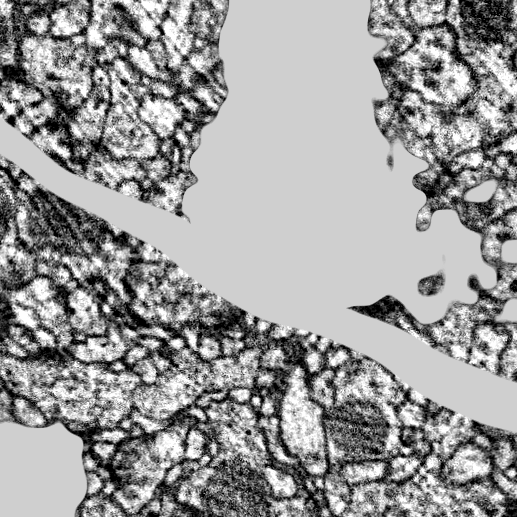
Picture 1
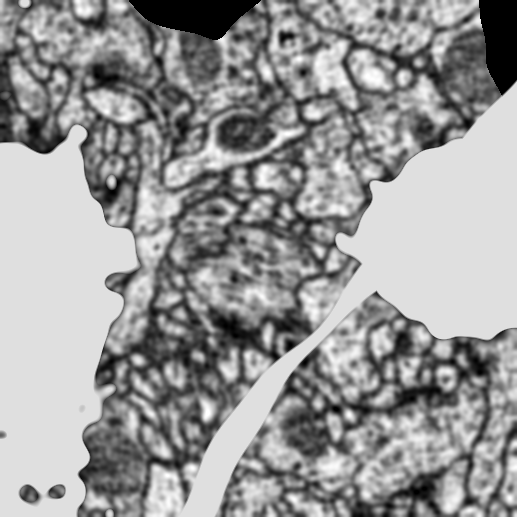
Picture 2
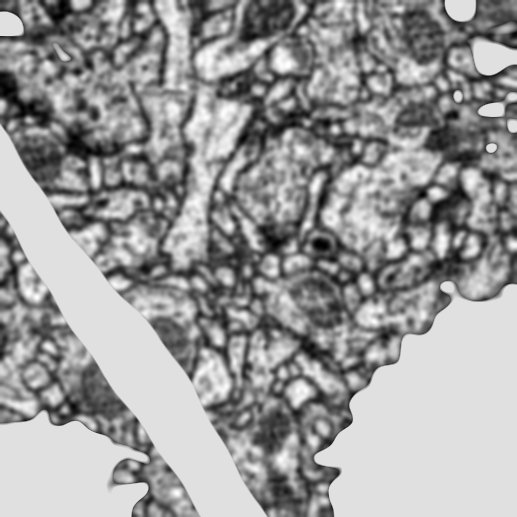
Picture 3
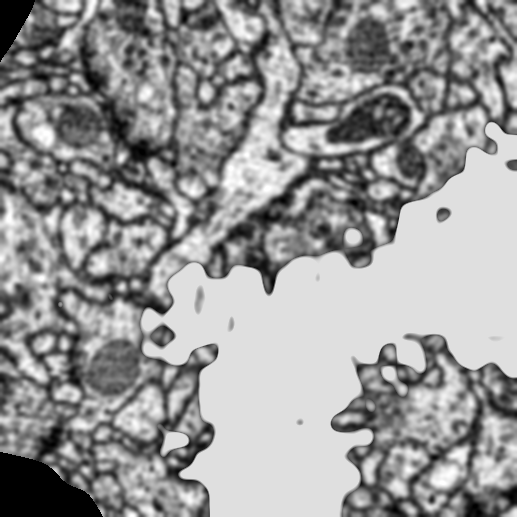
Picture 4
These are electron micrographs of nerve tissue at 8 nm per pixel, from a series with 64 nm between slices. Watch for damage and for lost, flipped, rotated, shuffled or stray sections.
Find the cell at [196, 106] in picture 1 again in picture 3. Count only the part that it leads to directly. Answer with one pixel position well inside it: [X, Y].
[262, 71]

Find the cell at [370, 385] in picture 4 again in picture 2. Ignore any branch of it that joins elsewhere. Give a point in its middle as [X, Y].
[393, 395]

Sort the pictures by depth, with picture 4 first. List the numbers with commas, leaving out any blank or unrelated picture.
4, 3, 2, 1

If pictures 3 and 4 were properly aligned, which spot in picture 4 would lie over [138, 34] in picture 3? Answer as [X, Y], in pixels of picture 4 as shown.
[233, 81]

